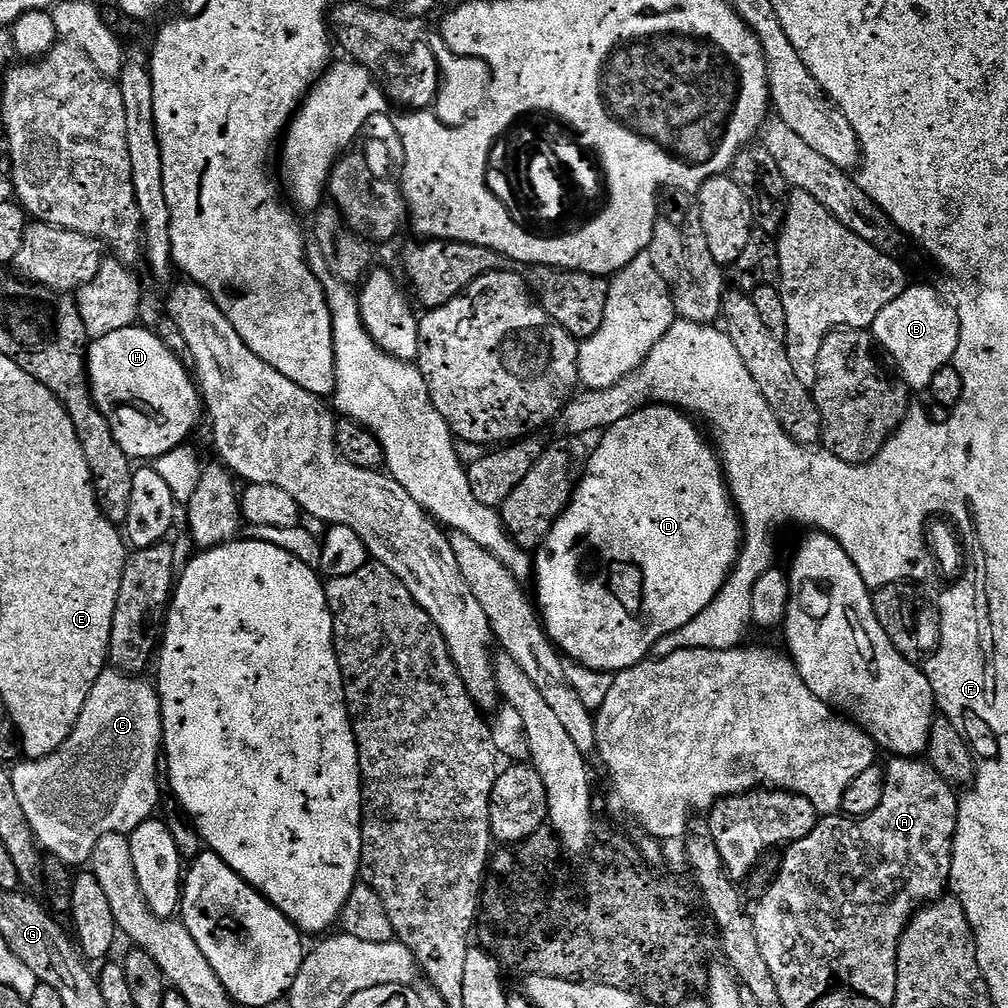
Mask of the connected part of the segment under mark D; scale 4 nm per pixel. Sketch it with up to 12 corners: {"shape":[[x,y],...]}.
{"shape":[[678,407],[600,437],[534,552],[542,627],[595,672],[722,590],[742,520]]}

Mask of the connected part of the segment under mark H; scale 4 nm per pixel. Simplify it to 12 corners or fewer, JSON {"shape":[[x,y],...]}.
{"shape":[[146,326],[88,346],[88,383],[136,462],[202,420],[193,373]]}

